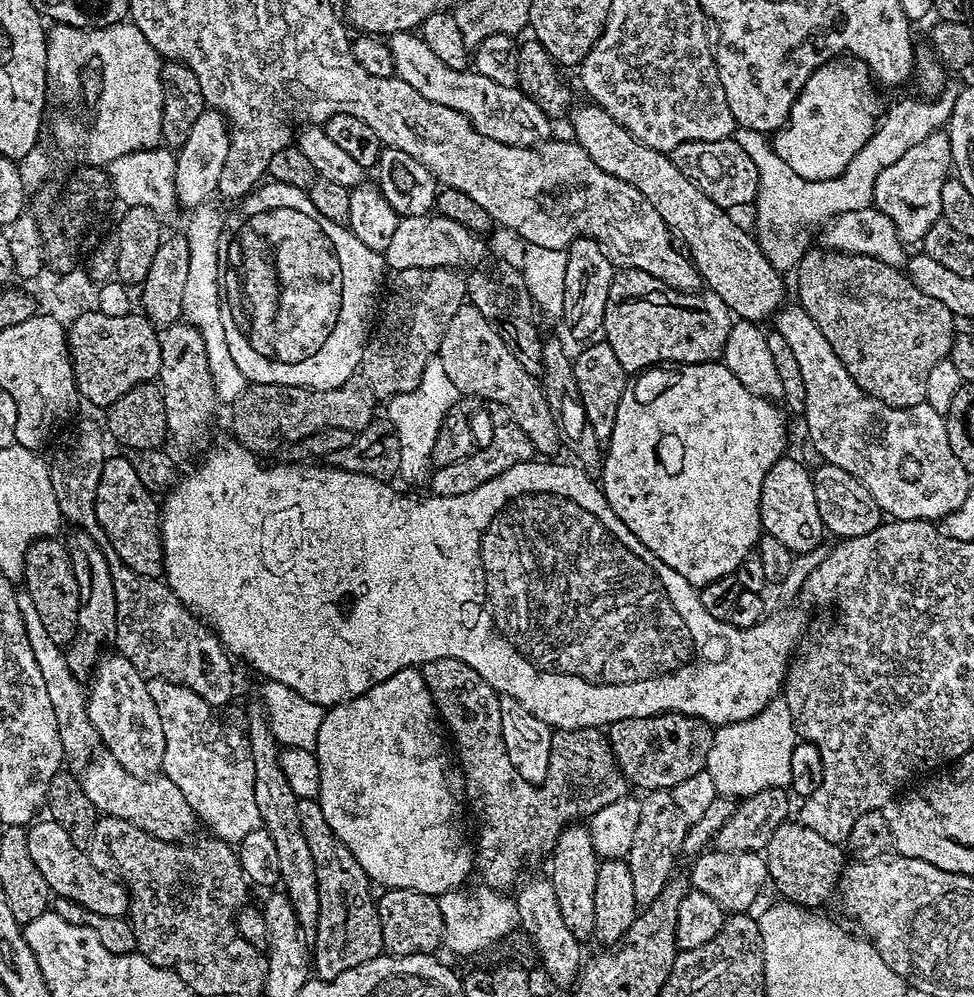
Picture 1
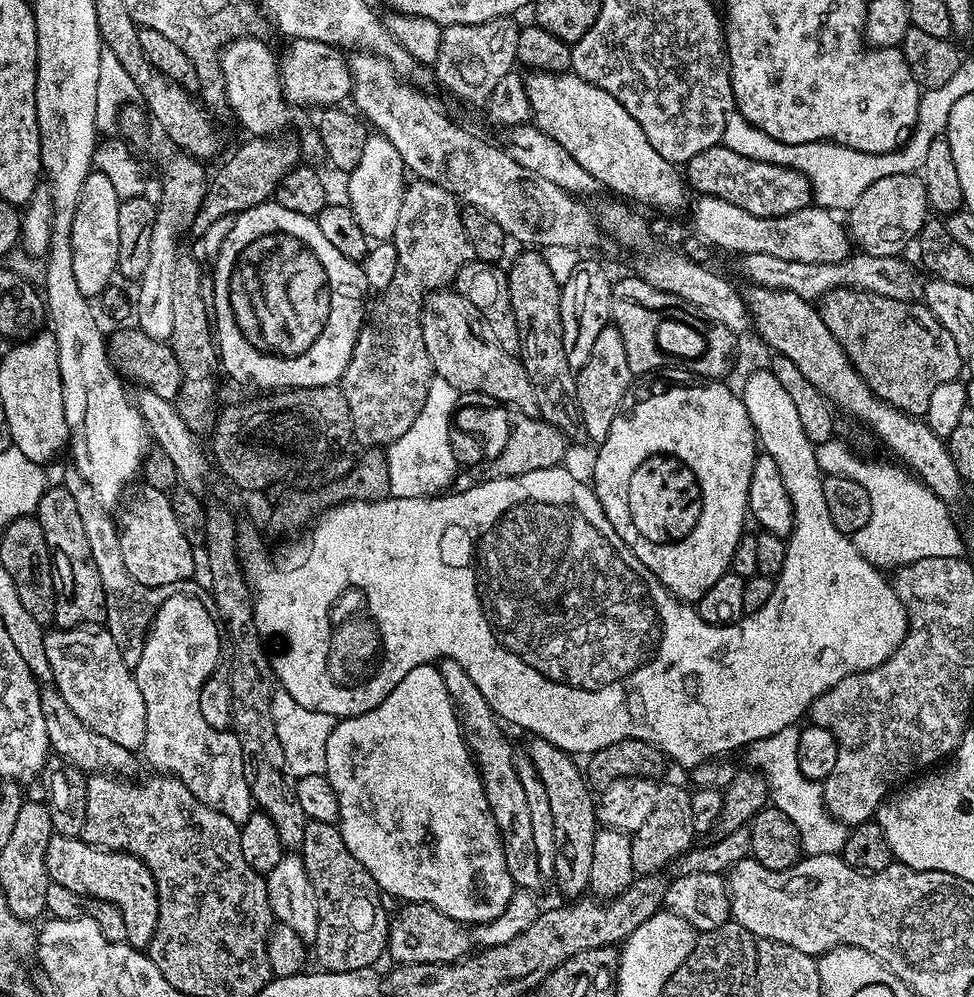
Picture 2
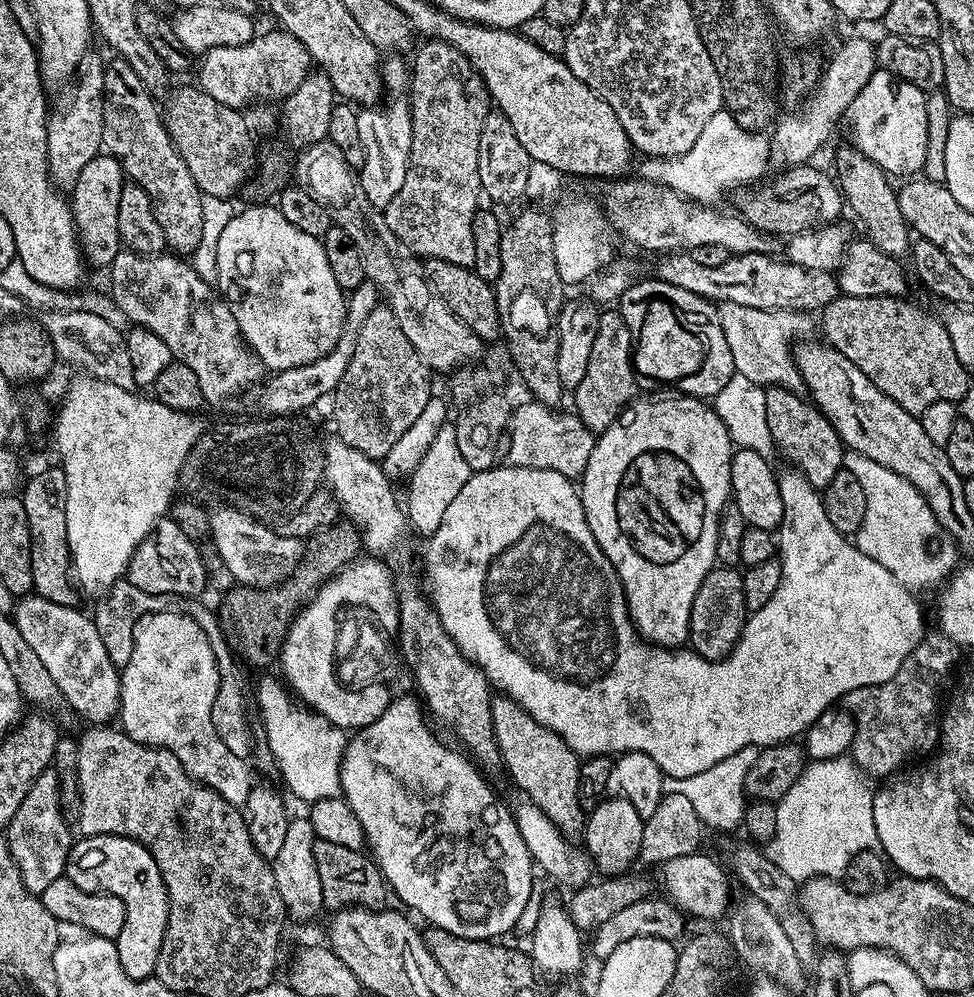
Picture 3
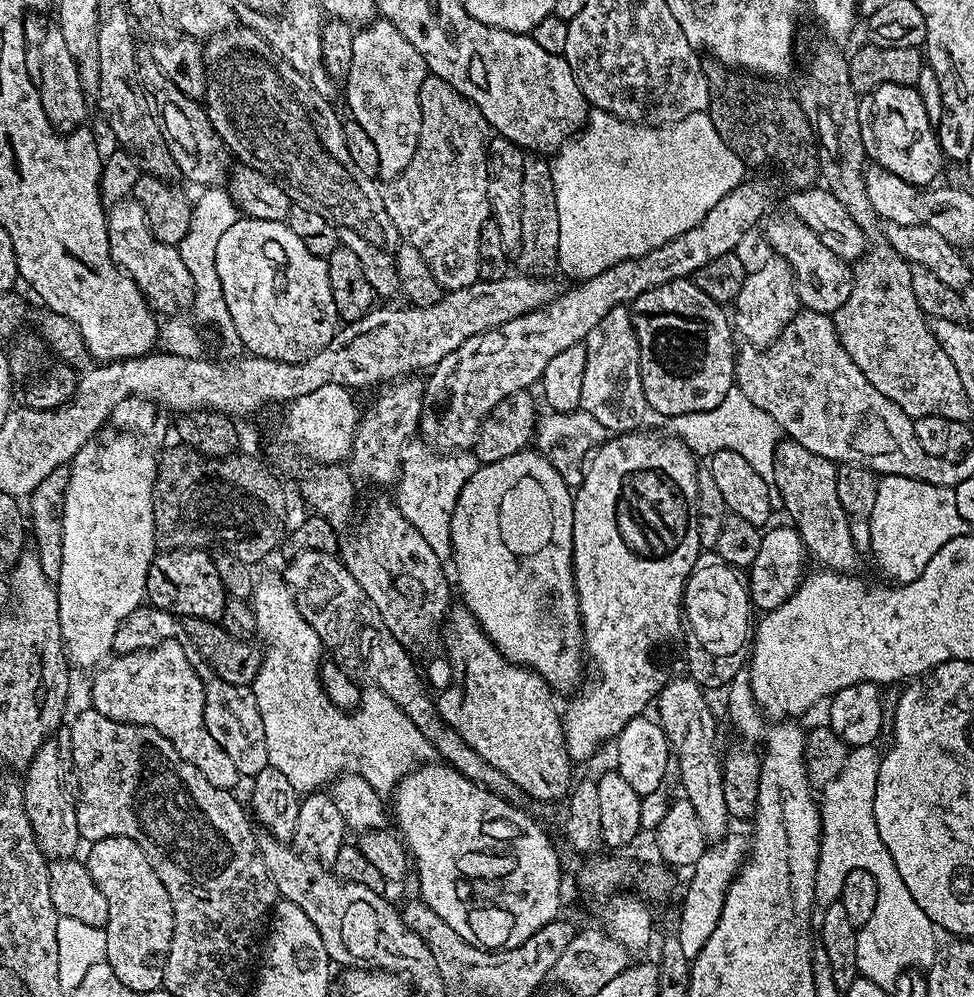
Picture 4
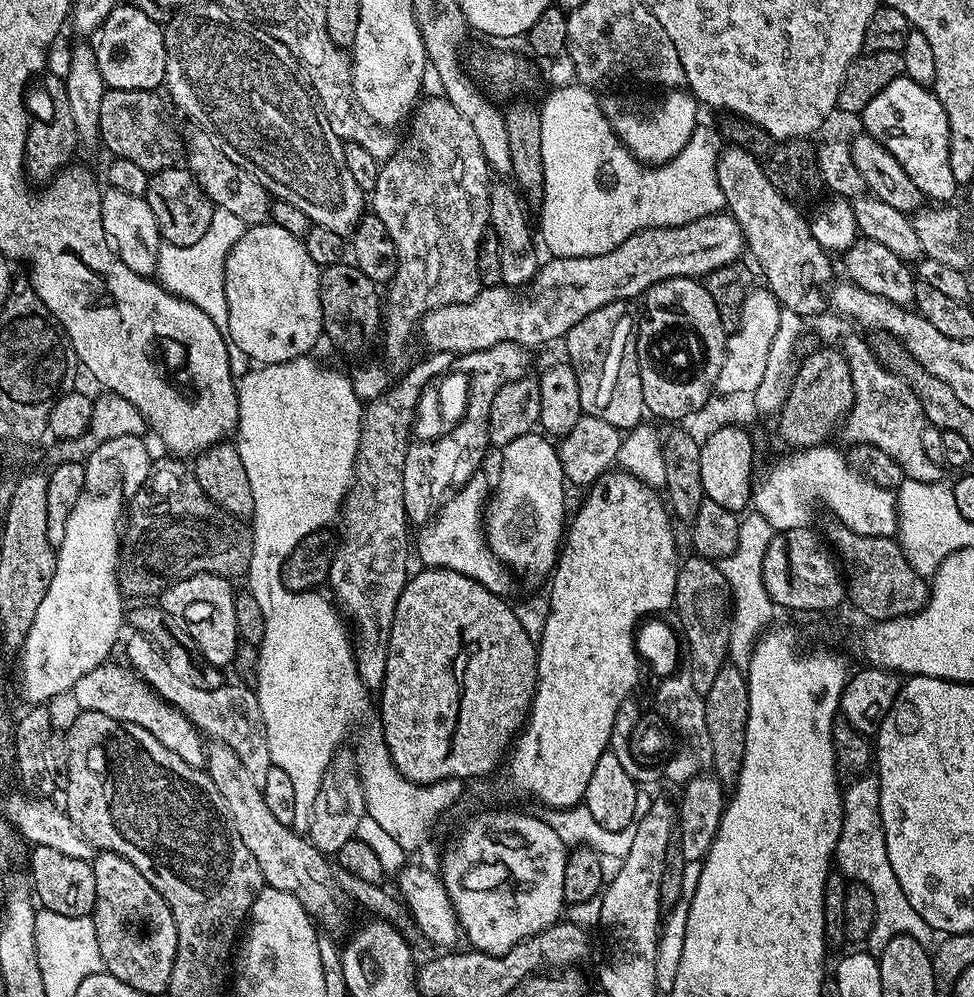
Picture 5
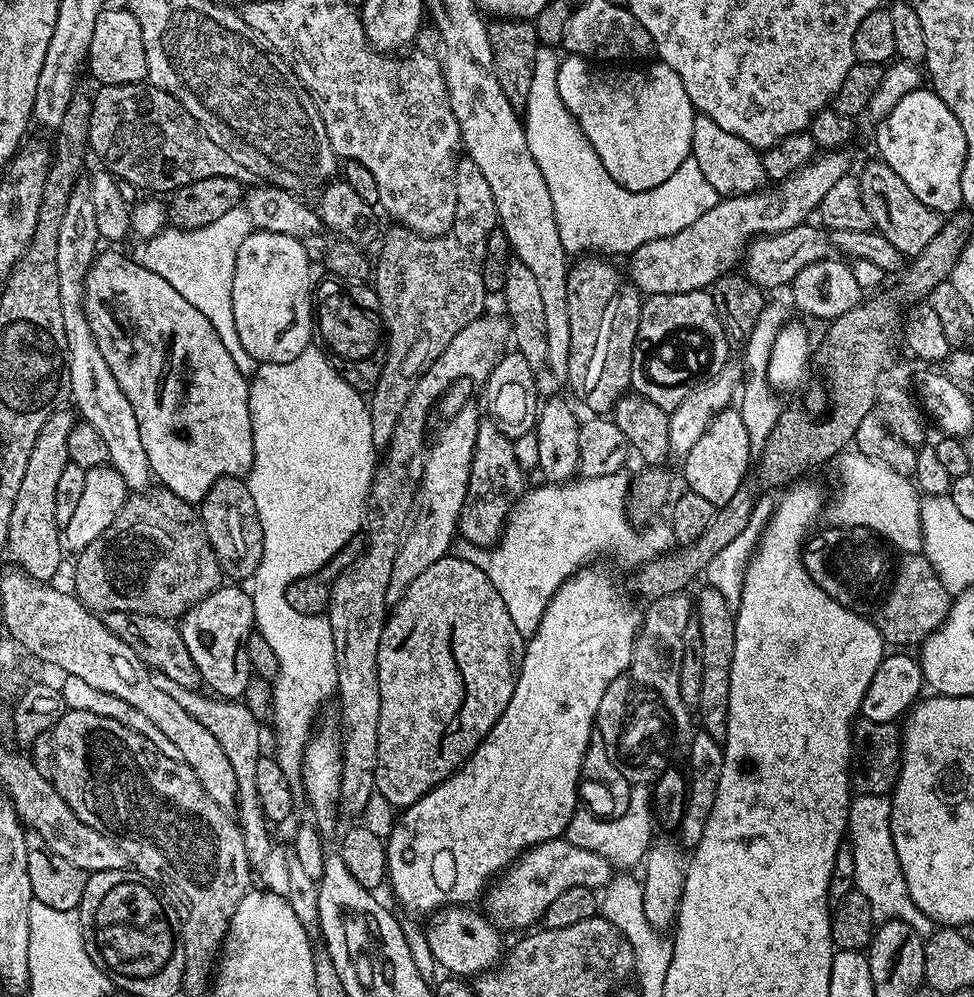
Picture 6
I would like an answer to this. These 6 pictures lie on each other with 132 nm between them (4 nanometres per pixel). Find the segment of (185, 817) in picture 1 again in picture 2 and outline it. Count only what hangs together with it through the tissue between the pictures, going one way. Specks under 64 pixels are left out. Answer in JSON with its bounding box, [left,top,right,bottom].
[40,686,136,778]

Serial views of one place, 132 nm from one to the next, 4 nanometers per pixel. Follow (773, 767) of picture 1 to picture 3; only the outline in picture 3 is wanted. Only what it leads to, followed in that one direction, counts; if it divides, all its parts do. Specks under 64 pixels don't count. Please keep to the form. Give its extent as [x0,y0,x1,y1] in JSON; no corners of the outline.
[766,755,880,882]

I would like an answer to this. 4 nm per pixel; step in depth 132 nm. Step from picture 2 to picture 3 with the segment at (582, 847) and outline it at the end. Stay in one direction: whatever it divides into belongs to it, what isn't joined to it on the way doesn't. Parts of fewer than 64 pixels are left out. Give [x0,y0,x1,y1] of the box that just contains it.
[492,694,586,836]

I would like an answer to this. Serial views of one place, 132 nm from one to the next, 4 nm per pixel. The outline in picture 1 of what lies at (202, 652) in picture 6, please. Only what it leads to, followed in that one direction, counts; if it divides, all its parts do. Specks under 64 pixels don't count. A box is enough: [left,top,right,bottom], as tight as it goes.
[96,455,164,577]

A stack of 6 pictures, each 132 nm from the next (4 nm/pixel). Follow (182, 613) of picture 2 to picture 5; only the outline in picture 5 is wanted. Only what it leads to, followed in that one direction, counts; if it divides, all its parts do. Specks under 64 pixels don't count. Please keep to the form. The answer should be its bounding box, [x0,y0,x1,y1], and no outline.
[71,663,206,768]

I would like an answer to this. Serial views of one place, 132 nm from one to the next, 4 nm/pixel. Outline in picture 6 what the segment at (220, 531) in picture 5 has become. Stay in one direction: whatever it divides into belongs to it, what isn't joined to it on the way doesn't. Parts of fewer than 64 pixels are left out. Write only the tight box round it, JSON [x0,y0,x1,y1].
[74,486,222,621]

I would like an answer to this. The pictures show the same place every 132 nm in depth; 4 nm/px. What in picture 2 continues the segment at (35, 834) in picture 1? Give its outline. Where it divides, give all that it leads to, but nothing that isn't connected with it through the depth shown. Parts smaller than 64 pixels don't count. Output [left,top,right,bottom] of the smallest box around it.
[46,834,158,949]

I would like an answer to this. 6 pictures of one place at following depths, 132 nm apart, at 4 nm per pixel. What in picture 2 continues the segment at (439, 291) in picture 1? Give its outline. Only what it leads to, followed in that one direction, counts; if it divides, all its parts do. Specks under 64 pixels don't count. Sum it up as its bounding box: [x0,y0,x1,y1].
[342,178,476,448]

